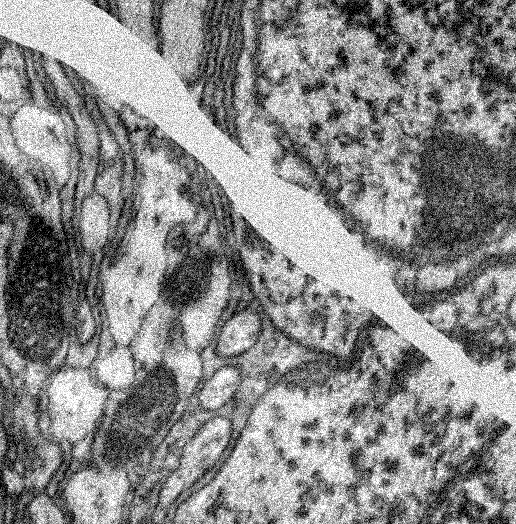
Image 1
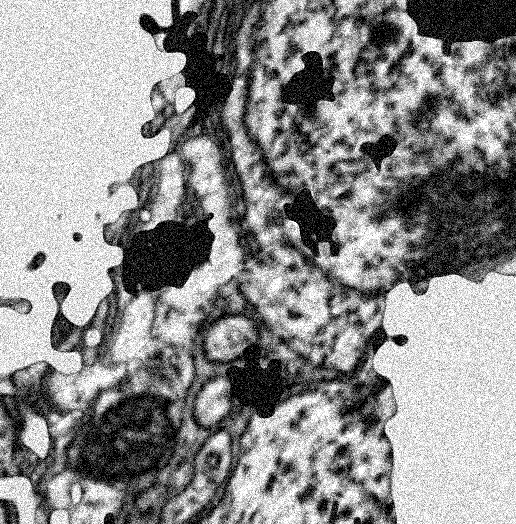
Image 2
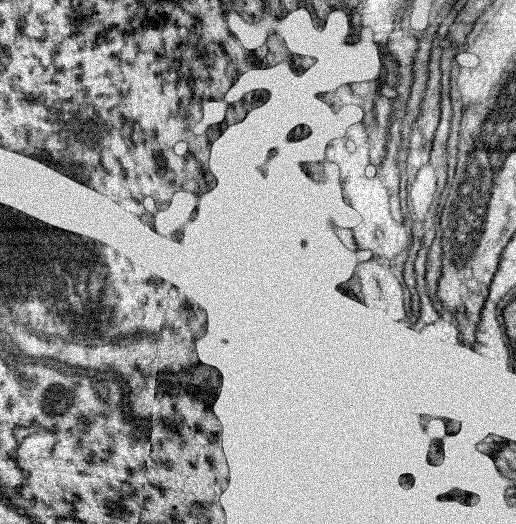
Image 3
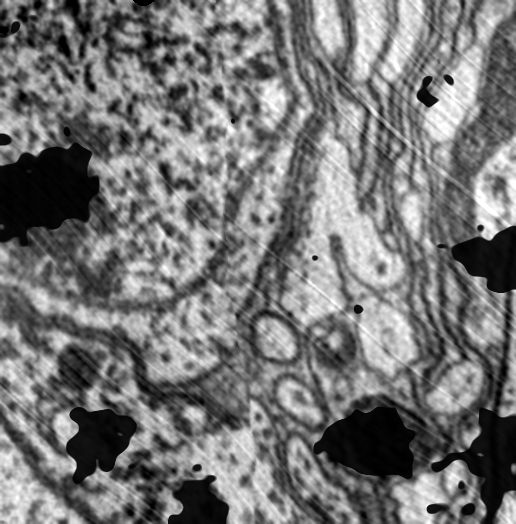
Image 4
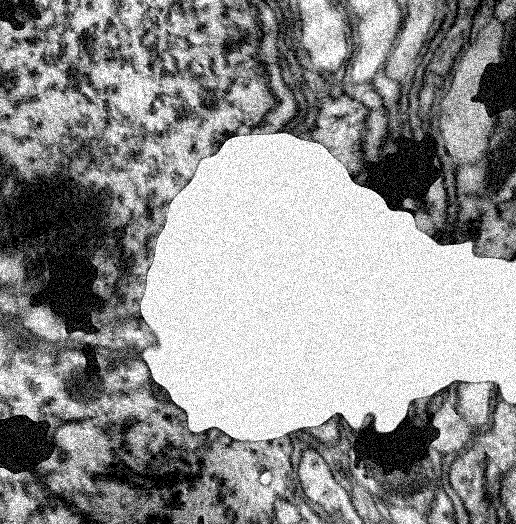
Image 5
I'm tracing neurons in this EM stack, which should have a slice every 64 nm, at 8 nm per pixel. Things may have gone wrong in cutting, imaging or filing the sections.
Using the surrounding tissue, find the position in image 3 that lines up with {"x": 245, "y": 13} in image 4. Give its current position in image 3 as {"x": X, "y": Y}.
{"x": 241, "y": 0}

